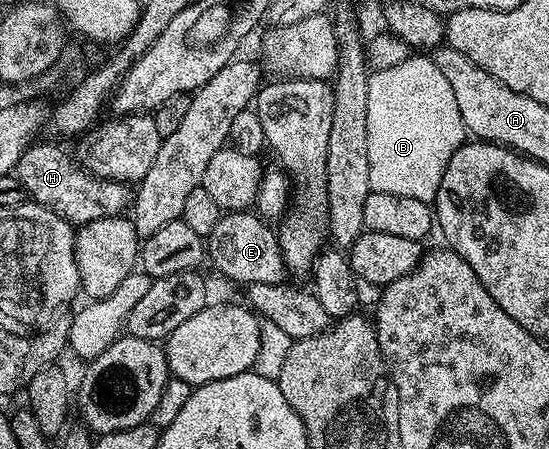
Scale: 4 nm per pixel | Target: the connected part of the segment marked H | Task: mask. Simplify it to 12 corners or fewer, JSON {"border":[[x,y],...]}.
{"border":[[58,145],[16,167],[33,201],[73,226],[119,217],[127,183],[98,178]]}

